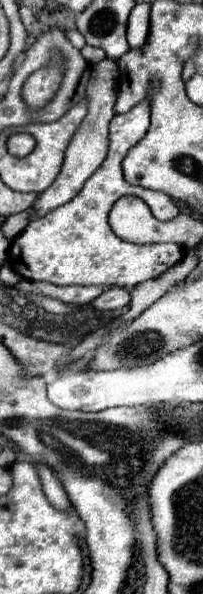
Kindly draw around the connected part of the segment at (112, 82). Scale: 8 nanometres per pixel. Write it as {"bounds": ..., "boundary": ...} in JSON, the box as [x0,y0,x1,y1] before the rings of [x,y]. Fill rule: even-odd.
{"bounds":[31,58,119,220],"boundary":[[[105,58],[103,62],[95,64],[91,68],[91,78],[87,82],[87,96],[89,96],[89,112],[83,118],[81,126],[75,130],[67,150],[65,150],[65,160],[61,166],[59,176],[55,178],[55,182],[37,196],[37,202],[31,206],[33,214],[31,220],[45,216],[47,212],[51,212],[53,208],[59,208],[61,204],[69,202],[85,184],[85,180],[101,166],[101,162],[105,160],[105,154],[109,150],[109,122],[115,116],[115,100],[117,100],[117,92],[119,92],[119,66],[117,60]]]}

